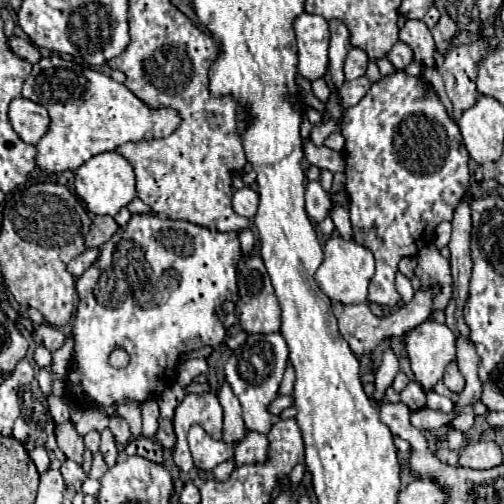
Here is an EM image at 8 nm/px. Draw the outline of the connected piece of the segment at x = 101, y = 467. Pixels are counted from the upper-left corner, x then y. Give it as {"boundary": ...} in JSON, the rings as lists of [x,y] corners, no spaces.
{"boundary":[[[97,453],[97,455],[93,457],[93,465],[91,465],[89,477],[91,477],[91,479],[99,479],[105,471],[107,471],[107,465],[105,465],[105,461],[103,461],[103,455]]]}

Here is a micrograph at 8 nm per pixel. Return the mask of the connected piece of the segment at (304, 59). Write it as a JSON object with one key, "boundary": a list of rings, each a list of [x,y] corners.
{"boundary":[[[301,13],[295,23],[297,35],[297,71],[309,81],[315,81],[325,75],[329,59],[329,25],[321,15]]]}

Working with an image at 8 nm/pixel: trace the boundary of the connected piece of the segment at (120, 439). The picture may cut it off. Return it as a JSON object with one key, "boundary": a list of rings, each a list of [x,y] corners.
{"boundary":[[[113,417],[113,419],[109,421],[109,431],[113,433],[113,439],[115,439],[115,443],[119,443],[119,445],[125,445],[125,443],[131,439],[129,425],[127,425],[127,421],[121,419],[121,417]]]}

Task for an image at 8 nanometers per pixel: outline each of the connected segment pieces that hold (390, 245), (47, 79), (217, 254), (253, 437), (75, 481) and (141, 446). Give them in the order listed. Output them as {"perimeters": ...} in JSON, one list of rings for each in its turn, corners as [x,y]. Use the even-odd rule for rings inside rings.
{"perimeters":[[[[393,71],[371,83],[365,97],[343,111],[341,135],[345,139],[345,189],[351,205],[353,239],[361,245],[369,245],[375,255],[377,271],[369,281],[369,303],[393,307],[399,303],[399,293],[395,289],[397,263],[403,257],[413,257],[419,251],[419,241],[433,237],[435,227],[441,221],[451,221],[453,211],[465,191],[469,189],[469,161],[471,155],[463,147],[457,123],[447,115],[445,105],[433,87],[427,87],[419,77],[407,75],[405,71]]],[[[51,55],[33,65],[29,79],[23,85],[23,97],[45,103],[51,125],[45,137],[37,143],[37,165],[45,173],[75,171],[97,153],[113,151],[129,141],[151,141],[171,135],[181,117],[171,107],[149,107],[135,97],[123,83],[113,81],[109,75],[97,73],[75,61]]],[[[133,215],[131,221],[127,223],[127,227],[119,229],[103,247],[101,247],[101,257],[77,279],[77,293],[79,293],[79,307],[77,307],[77,315],[75,315],[75,323],[73,323],[73,339],[75,339],[75,351],[73,351],[73,361],[71,361],[71,369],[67,373],[67,389],[73,395],[71,401],[79,407],[85,407],[85,395],[91,397],[97,405],[103,407],[113,407],[119,405],[123,401],[147,401],[147,399],[157,399],[169,385],[175,383],[177,379],[177,365],[179,365],[179,357],[181,353],[189,353],[193,349],[201,349],[205,345],[217,349],[221,347],[223,339],[225,339],[225,327],[223,321],[219,319],[217,311],[221,309],[223,301],[237,301],[237,263],[241,259],[241,247],[239,247],[239,237],[237,233],[219,233],[219,231],[209,231],[207,227],[189,223],[189,221],[173,221],[173,219],[161,219],[157,215]],[[115,347],[123,347],[129,355],[131,361],[125,369],[115,369],[109,365],[109,353]]],[[[249,431],[247,437],[235,447],[235,467],[241,465],[257,465],[257,463],[265,463],[267,461],[267,437],[257,433],[257,431]]],[[[65,461],[61,465],[61,475],[63,475],[63,481],[67,485],[67,491],[71,491],[71,493],[77,493],[81,489],[83,479],[87,477],[83,467],[79,467],[75,461]]],[[[139,437],[135,441],[131,441],[127,447],[125,447],[125,453],[127,455],[141,455],[153,463],[163,463],[163,449],[159,443],[155,443],[153,439],[147,439],[147,437]]]]}

